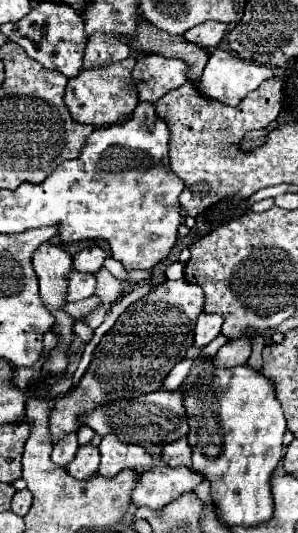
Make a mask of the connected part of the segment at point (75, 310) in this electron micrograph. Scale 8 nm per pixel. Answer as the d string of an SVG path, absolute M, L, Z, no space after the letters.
M90 296L86 300L80 300L80 302L70 302L66 304L66 312L72 316L72 318L84 318L88 316L88 312L94 312L96 310L96 304L100 304L100 298L98 296Z

